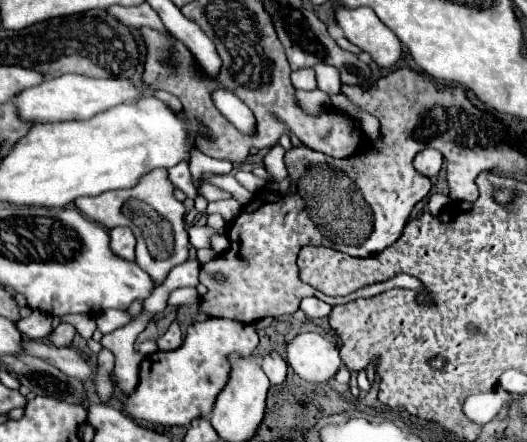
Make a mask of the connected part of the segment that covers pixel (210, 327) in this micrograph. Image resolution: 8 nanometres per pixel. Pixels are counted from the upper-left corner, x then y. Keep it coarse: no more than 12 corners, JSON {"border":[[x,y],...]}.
{"border":[[204,318],[178,350],[148,354],[124,412],[190,426],[252,354],[252,324]]}

